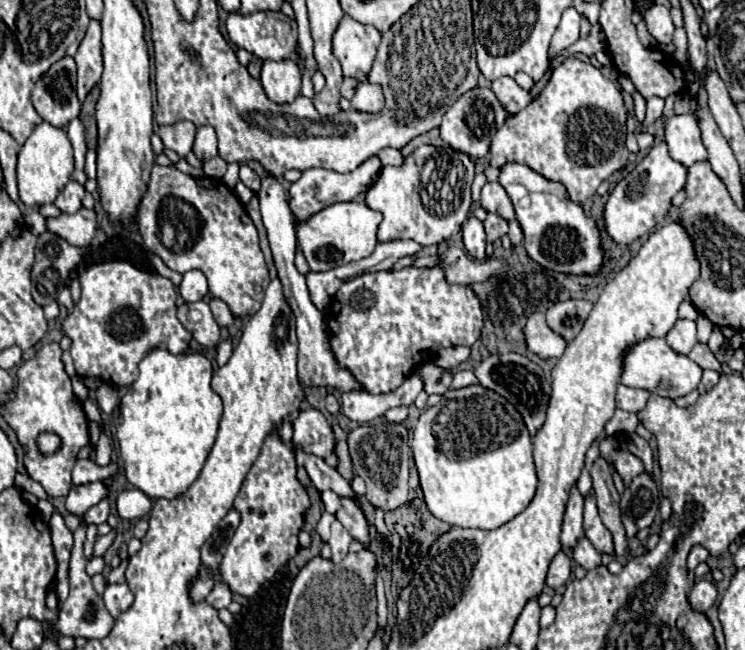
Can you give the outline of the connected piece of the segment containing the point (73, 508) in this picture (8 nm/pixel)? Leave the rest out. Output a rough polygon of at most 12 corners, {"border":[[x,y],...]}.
{"border":[[103,481],[73,487],[67,509],[79,517],[103,497]]}

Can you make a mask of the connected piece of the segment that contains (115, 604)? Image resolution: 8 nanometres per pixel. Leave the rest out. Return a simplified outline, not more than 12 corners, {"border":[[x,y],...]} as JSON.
{"border":[[127,583],[107,585],[103,601],[113,619],[127,611],[133,593]]}

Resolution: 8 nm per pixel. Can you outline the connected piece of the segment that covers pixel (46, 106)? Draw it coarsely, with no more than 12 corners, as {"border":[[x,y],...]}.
{"border":[[63,57],[39,77],[31,101],[65,129],[79,115],[77,67]]}

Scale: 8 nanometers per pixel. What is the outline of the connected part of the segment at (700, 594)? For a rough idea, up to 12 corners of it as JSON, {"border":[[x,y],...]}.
{"border":[[697,581],[689,593],[695,611],[707,611],[717,599],[711,581]]}

